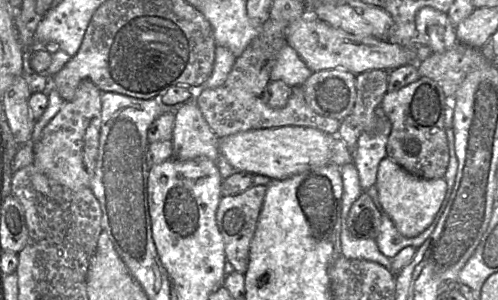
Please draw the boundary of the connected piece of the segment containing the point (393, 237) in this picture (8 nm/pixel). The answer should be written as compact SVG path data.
M375 185L371 186L366 191L366 193L371 197L373 203L381 213L381 227L380 227L380 233L375 240L376 244L380 252L391 260L403 248L407 246L412 246L415 249L418 249L427 240L427 238L435 230L448 204L452 192L448 192L447 197L444 197L441 207L436 213L432 223L422 233L412 238L407 238L401 235L396 229L391 218L383 211L379 201L378 190Z

